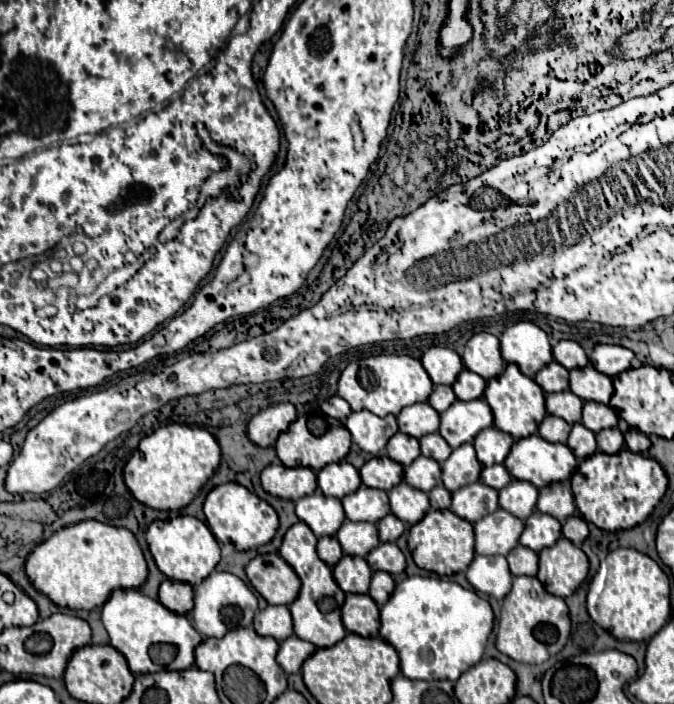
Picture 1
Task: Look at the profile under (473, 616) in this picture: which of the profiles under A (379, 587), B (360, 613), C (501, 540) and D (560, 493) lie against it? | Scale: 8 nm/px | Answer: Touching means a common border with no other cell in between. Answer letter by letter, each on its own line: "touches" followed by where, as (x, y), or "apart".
A: touches (390, 595)
B: touches (379, 621)
C: apart
D: apart

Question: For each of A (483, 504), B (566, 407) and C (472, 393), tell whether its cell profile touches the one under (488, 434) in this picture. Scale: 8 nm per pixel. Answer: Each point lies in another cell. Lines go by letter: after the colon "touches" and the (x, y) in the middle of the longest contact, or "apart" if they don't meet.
A: apart
B: apart
C: apart

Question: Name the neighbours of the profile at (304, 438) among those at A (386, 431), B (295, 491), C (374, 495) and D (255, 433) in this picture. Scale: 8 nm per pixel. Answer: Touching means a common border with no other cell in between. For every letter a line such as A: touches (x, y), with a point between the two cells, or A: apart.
A: touches (349, 432)
B: touches (297, 466)
C: apart
D: touches (285, 430)

